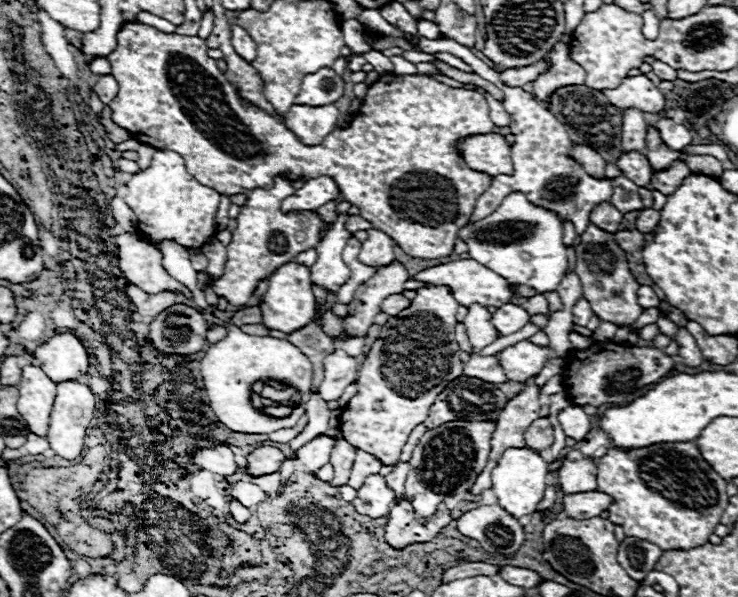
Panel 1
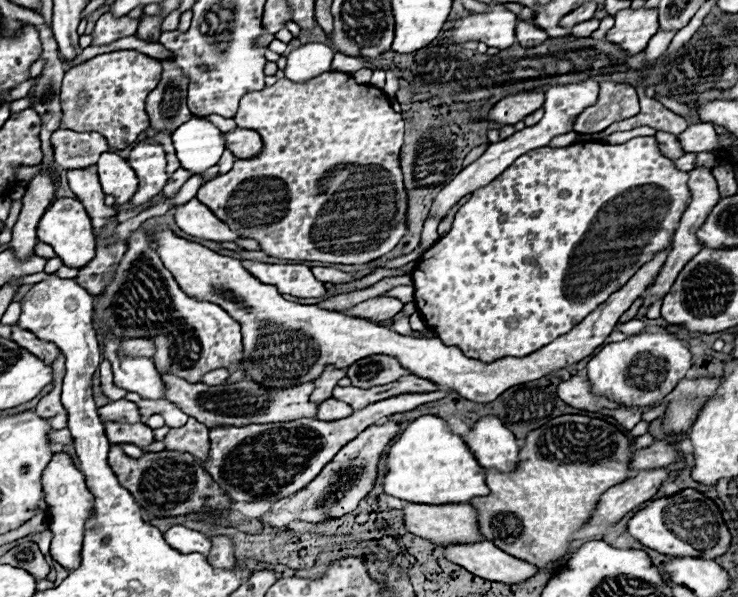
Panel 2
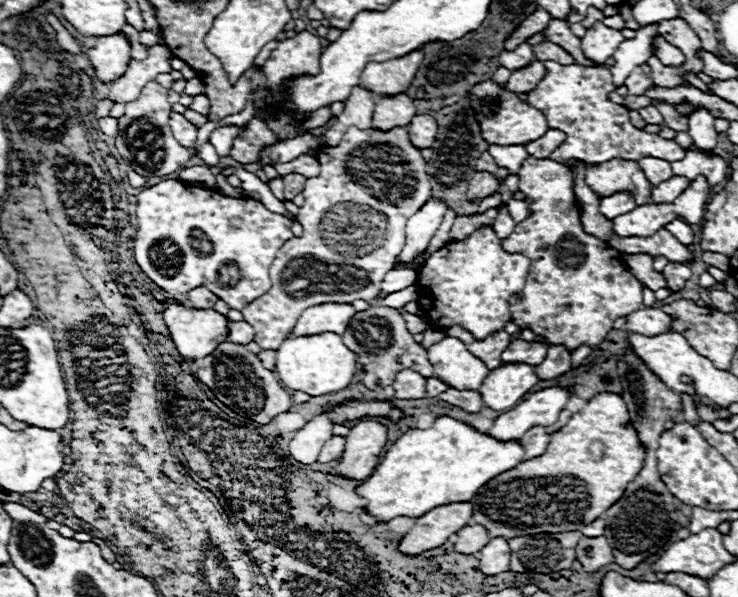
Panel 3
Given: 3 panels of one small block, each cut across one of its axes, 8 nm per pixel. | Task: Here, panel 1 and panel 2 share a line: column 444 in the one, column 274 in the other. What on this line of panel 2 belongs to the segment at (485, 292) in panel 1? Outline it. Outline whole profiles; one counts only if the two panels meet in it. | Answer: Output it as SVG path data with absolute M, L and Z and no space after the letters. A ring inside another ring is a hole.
M242 260L242 266L262 284L272 284L278 292L296 298L318 298L326 292L324 282L318 282L308 266L302 264L264 264Z

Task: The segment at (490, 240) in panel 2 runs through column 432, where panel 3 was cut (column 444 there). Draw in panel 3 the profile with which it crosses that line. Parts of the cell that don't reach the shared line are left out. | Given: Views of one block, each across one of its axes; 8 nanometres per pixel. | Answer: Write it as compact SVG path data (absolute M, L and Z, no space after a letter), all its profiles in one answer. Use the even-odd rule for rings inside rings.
M482 226L464 240L448 242L426 260L416 274L418 304L432 328L460 326L476 340L484 340L512 320L510 296L522 294L528 270L530 258L526 254L506 252L494 228Z

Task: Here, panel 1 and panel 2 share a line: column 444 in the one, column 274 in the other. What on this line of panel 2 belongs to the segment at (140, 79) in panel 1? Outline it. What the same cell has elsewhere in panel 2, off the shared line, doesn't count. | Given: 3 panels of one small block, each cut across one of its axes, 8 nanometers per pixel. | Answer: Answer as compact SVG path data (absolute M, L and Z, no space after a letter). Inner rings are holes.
M324 72L324 74L320 74L308 82L300 82L300 84L280 78L270 88L244 94L234 120L240 128L256 130L264 140L264 150L254 160L236 160L228 174L216 176L214 180L202 184L196 198L204 206L212 208L212 212L216 212L216 216L220 216L220 220L224 220L234 232L240 232L240 236L244 236L244 238L258 240L260 248L276 258L316 260L316 262L330 262L330 264L366 264L366 262L372 262L372 260L388 254L408 232L408 218L406 218L408 194L406 194L406 188L402 182L402 170L400 170L400 160L398 160L400 148L402 148L402 138L404 138L404 120L398 112L392 110L388 98L384 98L384 96L386 94L382 90L378 90L374 86L366 86L366 84L356 84L354 78L344 72Z

